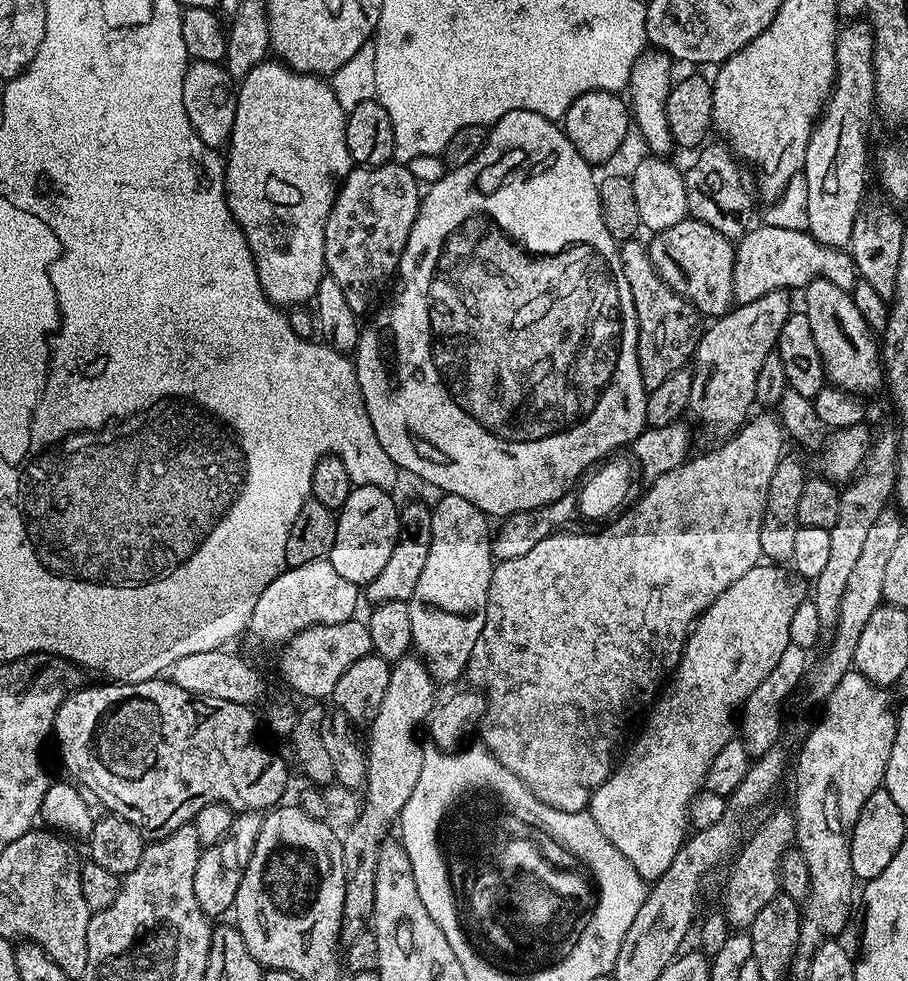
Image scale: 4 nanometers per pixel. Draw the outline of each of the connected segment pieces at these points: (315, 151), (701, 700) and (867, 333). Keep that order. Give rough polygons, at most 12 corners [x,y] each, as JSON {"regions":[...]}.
{"regions":[[[327,79],[239,81],[224,193],[268,301],[311,305],[354,167]],[[746,570],[587,811],[646,882],[690,832],[806,584]],[[803,289],[802,310],[835,387],[882,384],[878,340],[851,292]]]}

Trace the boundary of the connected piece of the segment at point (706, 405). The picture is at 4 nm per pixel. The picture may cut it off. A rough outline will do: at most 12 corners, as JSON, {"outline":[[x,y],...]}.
{"outline":[[787,291],[703,329],[688,412],[727,438],[756,404]]}

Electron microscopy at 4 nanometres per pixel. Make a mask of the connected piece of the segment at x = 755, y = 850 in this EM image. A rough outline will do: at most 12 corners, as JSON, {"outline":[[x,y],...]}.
{"outline":[[780,808],[743,841],[722,911],[751,929],[781,891],[780,863],[796,818]]}

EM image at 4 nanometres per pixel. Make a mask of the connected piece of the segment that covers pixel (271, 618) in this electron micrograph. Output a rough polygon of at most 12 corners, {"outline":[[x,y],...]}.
{"outline":[[326,558],[284,571],[258,594],[247,631],[283,646],[362,604]]}

